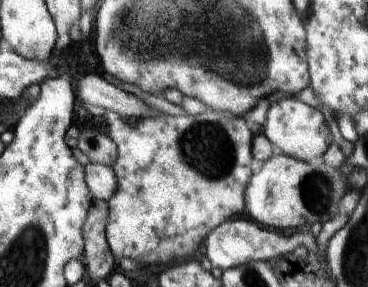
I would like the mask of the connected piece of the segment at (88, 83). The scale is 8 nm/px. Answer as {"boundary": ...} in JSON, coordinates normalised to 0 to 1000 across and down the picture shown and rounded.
{"boundary":[[[255,254],[223,268],[204,289],[207,331],[217,338],[217,355],[234,369],[280,373],[291,387],[321,394],[326,404],[370,404],[372,411],[429,397],[402,376],[375,338],[340,324],[315,296],[293,289]]]}

